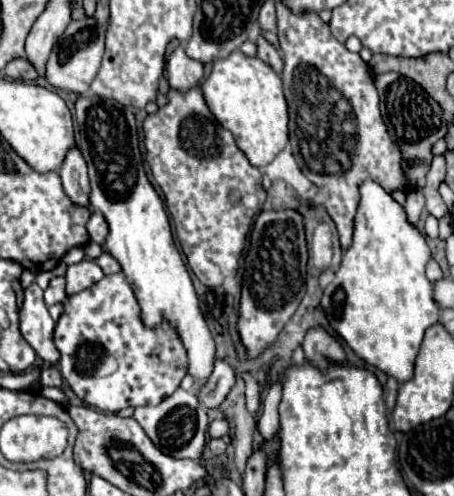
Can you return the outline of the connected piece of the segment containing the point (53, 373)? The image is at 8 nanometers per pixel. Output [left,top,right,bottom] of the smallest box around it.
[40,366,62,388]

